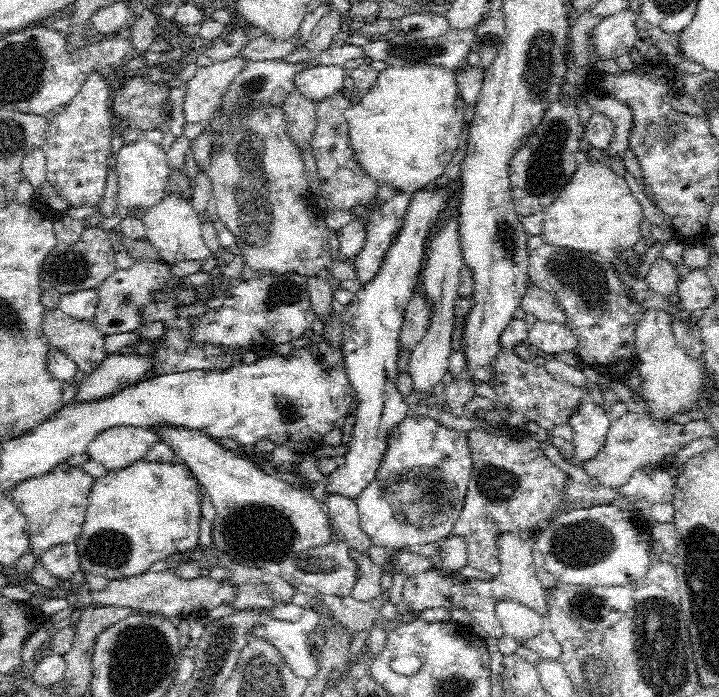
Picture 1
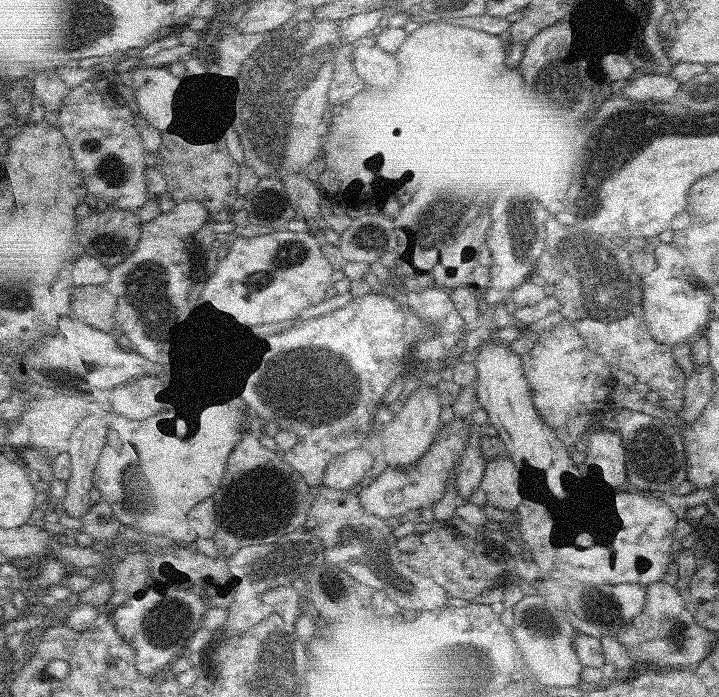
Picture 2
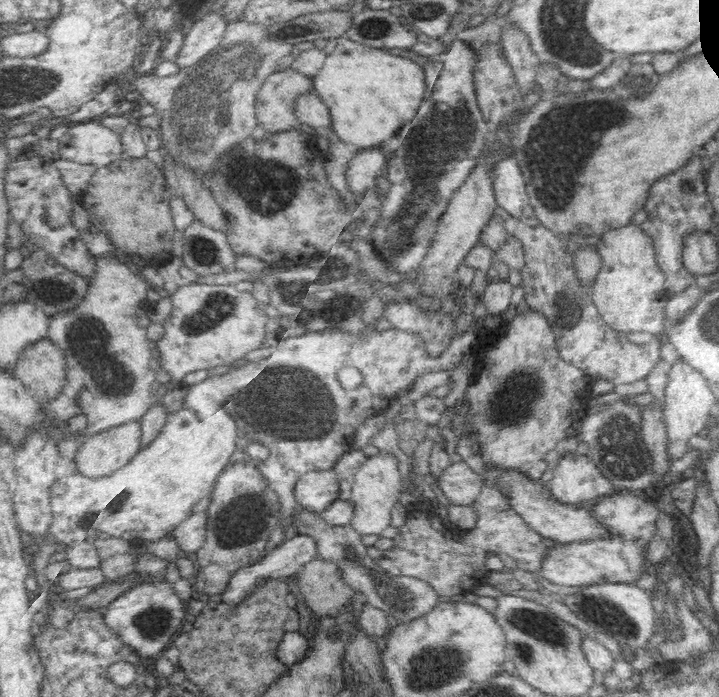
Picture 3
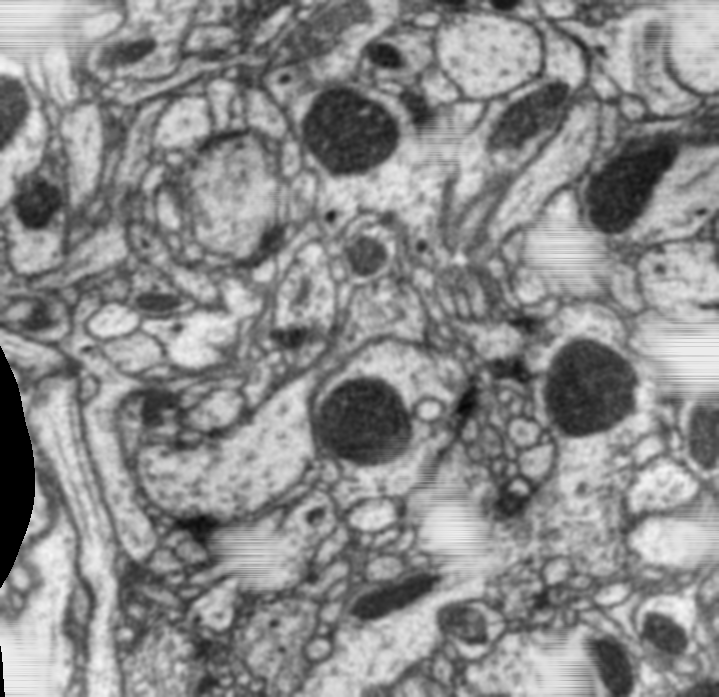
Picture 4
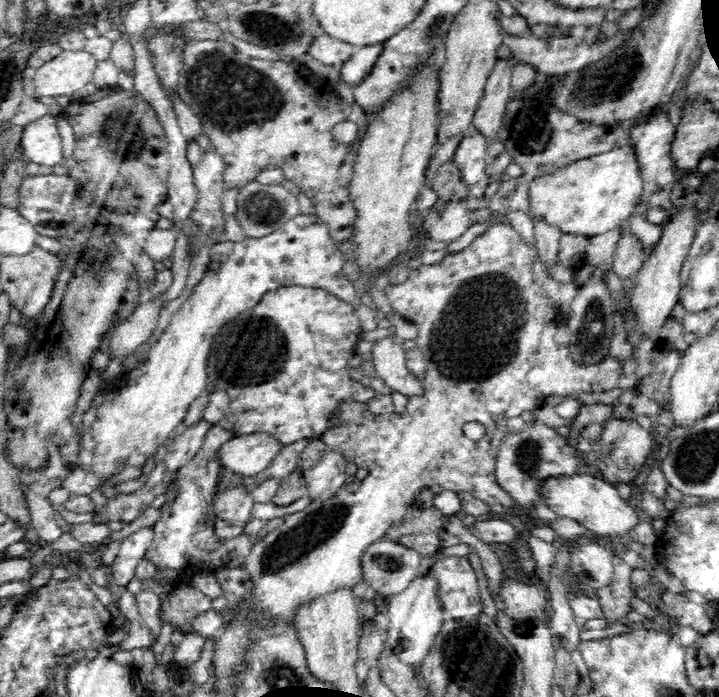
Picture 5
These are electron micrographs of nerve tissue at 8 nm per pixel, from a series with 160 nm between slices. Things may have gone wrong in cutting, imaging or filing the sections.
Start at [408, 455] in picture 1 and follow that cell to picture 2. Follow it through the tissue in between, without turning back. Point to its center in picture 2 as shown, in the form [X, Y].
[393, 494]

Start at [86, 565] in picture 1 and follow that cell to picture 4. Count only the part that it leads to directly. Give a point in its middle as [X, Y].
[239, 471]

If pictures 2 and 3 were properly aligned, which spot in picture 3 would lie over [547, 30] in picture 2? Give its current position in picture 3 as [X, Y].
[476, 36]

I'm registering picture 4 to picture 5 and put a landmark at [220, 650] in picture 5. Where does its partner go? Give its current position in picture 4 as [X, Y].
[307, 679]

